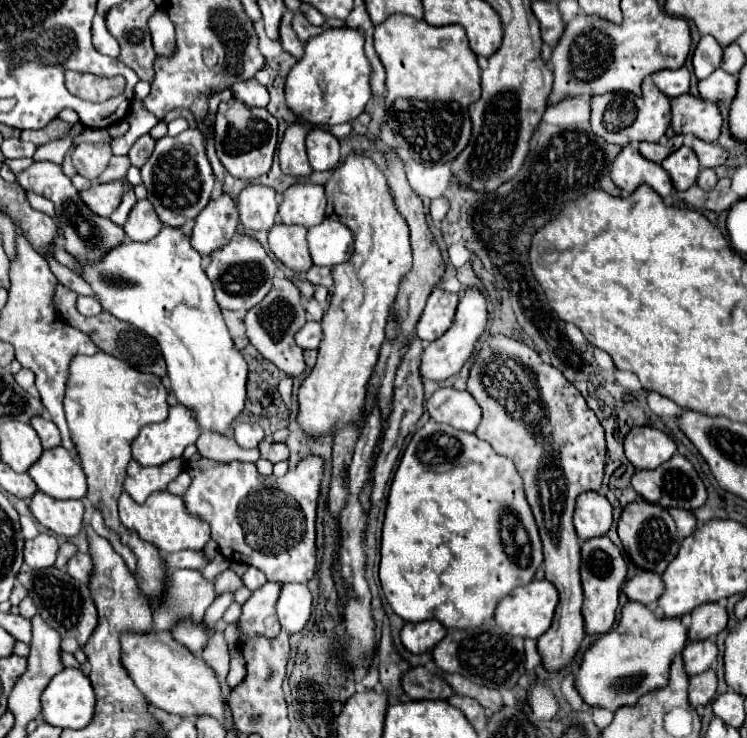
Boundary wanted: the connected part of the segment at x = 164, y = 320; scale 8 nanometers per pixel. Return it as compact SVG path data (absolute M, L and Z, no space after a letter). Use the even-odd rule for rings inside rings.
M166 226L148 244L124 242L120 244L120 248L114 248L114 252L108 252L100 264L82 264L82 278L92 286L104 310L108 310L124 322L130 322L138 330L154 336L154 340L162 348L168 366L170 386L178 402L196 412L200 428L226 434L232 420L244 410L248 366L242 354L234 348L220 306L216 304L214 288L202 268L202 256L192 248L190 236L182 228Z

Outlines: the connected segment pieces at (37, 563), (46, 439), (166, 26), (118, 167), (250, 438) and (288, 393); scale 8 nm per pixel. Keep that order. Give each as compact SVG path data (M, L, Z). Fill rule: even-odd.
M38 534L32 540L26 540L24 562L30 568L48 568L54 564L58 552L58 540L50 534Z
M36 416L36 418L32 418L30 424L36 430L36 434L40 436L40 442L44 448L54 448L60 444L60 432L58 432L54 422L44 420L42 416Z
M158 8L148 24L152 30L152 42L154 42L156 54L166 58L172 56L176 50L176 36L174 36L174 24L166 16L166 10Z
M114 156L112 160L110 160L110 164L108 164L108 168L100 174L100 182L112 182L112 180L122 180L122 178L126 178L126 172L128 172L128 168L130 168L130 160L128 160L128 156Z
M238 424L234 428L234 440L240 448L258 448L260 440L264 438L264 432L256 424Z
M284 376L280 380L280 394L282 394L284 404L290 408L292 406L292 378L290 376Z

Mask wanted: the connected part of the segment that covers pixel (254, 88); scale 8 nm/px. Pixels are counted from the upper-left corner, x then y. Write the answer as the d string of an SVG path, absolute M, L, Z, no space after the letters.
M254 78L244 80L244 82L236 82L230 90L232 90L234 98L242 100L248 106L266 106L268 100L270 100L268 90L260 82L256 82Z

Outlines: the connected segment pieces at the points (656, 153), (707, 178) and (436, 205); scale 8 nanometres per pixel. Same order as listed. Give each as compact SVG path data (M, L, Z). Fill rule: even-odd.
M640 142L640 154L650 160L650 162L656 162L660 164L668 154L672 152L672 146L670 144L660 144L660 142Z
M702 170L700 176L698 176L698 180L696 180L696 184L702 190L712 190L716 186L716 182L718 182L718 176L716 176L714 170Z
M446 198L432 200L432 204L430 204L430 216L432 216L434 222L442 222L444 216L446 216L446 212L448 212L448 200Z

